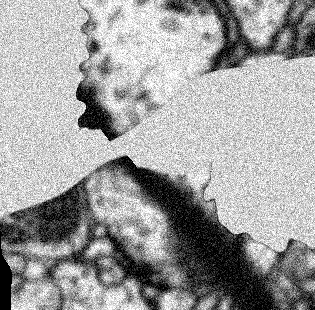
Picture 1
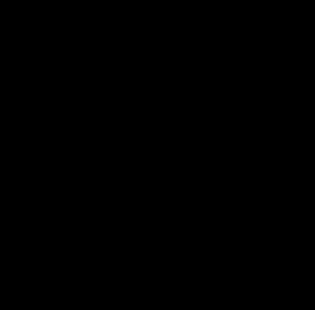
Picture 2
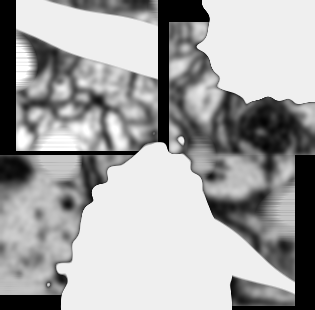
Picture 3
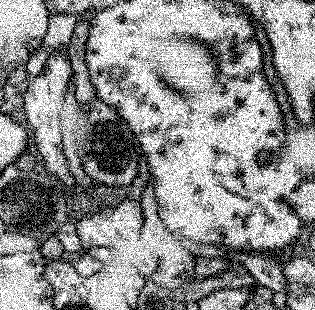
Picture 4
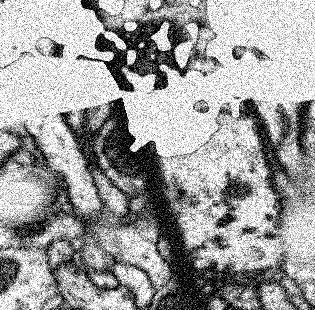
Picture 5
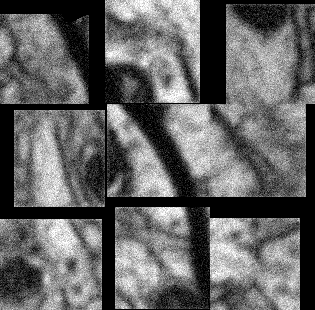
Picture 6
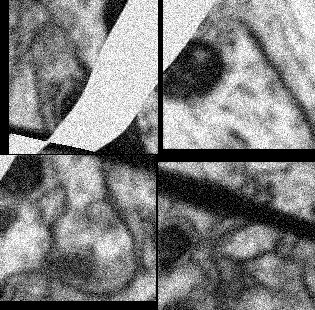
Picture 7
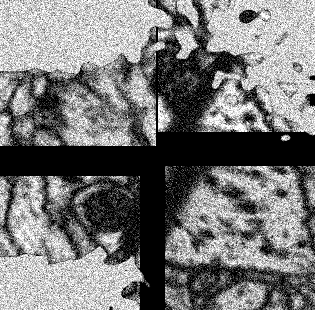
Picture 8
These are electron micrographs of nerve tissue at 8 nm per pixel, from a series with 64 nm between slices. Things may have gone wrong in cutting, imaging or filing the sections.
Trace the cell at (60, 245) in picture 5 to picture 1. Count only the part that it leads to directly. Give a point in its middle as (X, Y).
(45, 223)

